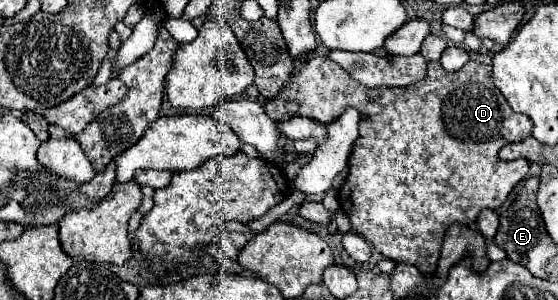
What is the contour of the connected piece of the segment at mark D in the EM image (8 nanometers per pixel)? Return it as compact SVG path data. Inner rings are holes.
M307 55L307 61L299 65L299 73L291 75L283 89L265 105L273 121L289 119L289 115L285 115L285 99L297 99L301 103L301 117L325 125L335 121L348 107L363 115L359 121L359 137L349 159L349 175L339 189L341 209L349 217L353 231L365 237L377 253L395 263L415 265L425 275L435 273L443 237L451 223L471 225L481 209L501 207L511 189L529 173L529 161L501 161L497 157L503 145L529 137L533 121L507 105L505 97L491 81L491 65L469 61L463 69L449 73L439 61L431 61L427 79L421 83L369 89L355 83L355 79L331 59Z

